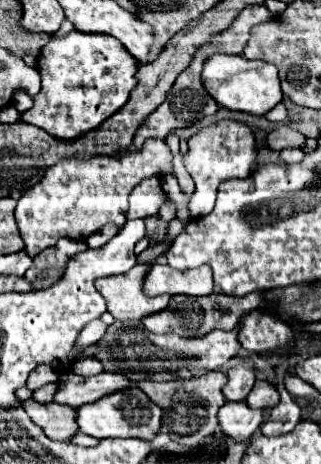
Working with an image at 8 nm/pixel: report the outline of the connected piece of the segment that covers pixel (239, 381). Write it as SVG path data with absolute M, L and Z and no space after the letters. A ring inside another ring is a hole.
M245 361L239 367L227 371L227 385L223 387L225 401L245 401L253 383L255 383L255 369Z

